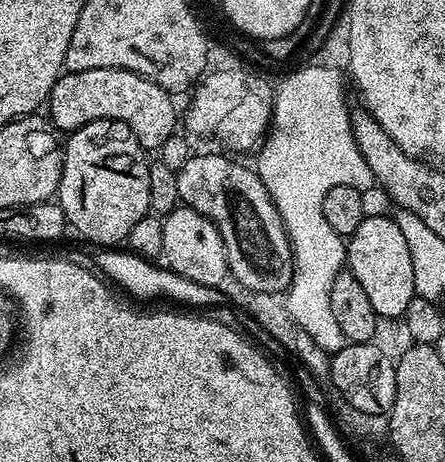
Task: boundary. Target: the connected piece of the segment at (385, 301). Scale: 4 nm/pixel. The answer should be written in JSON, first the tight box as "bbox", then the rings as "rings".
{"bbox":[347,215,418,318],"rings":[[[366,215],[363,223],[347,239],[347,269],[359,279],[359,287],[371,299],[378,318],[404,318],[411,299],[418,296],[415,287],[414,268],[411,265],[411,251],[399,231],[399,223],[392,217]]]}

